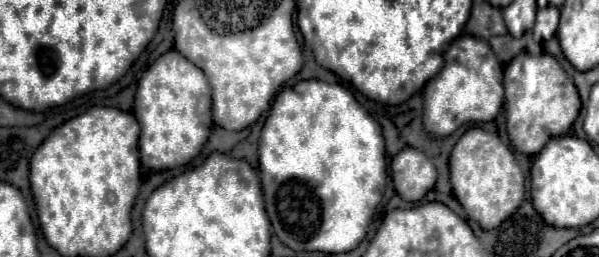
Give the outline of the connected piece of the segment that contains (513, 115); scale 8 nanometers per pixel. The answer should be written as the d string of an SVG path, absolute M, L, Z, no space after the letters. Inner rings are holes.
M519 54L505 68L503 84L507 134L513 148L521 154L535 156L551 138L567 134L581 110L581 100L573 80L565 74L565 70L557 64L557 60L551 54Z

